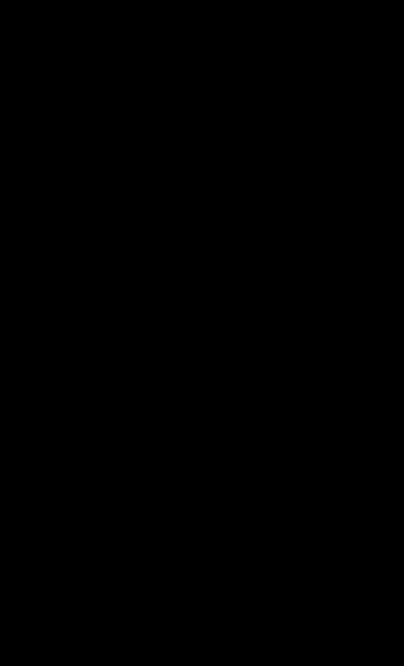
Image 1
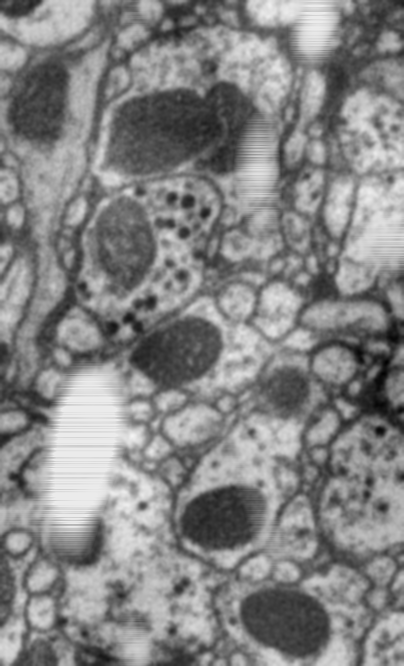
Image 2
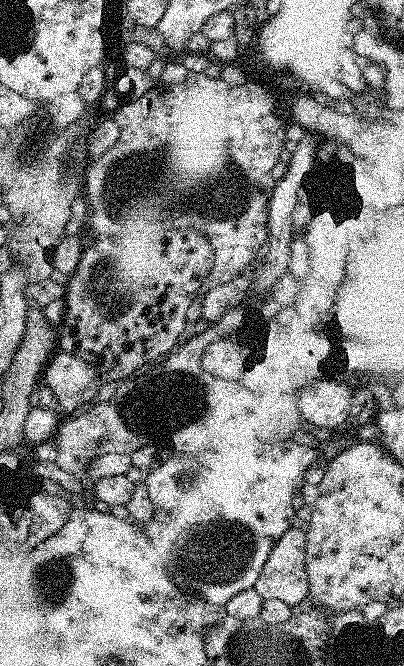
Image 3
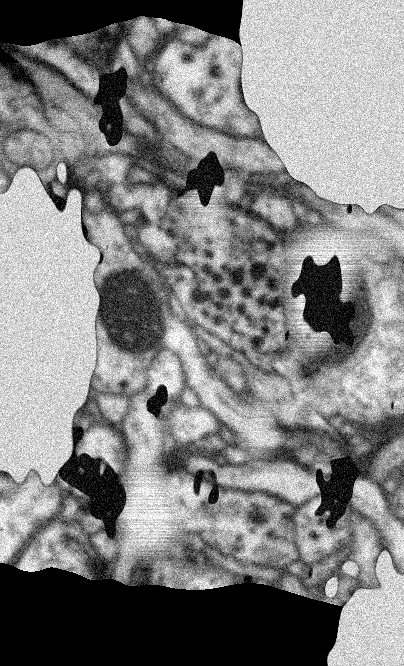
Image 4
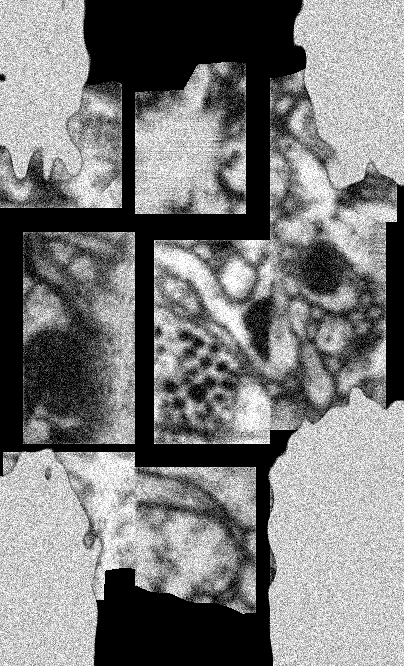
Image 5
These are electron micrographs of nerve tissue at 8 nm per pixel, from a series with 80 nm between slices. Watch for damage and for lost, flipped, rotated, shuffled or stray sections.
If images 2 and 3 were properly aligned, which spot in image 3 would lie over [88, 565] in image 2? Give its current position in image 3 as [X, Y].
[63, 617]

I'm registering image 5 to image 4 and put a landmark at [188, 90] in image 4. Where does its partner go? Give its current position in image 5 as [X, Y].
[199, 545]

